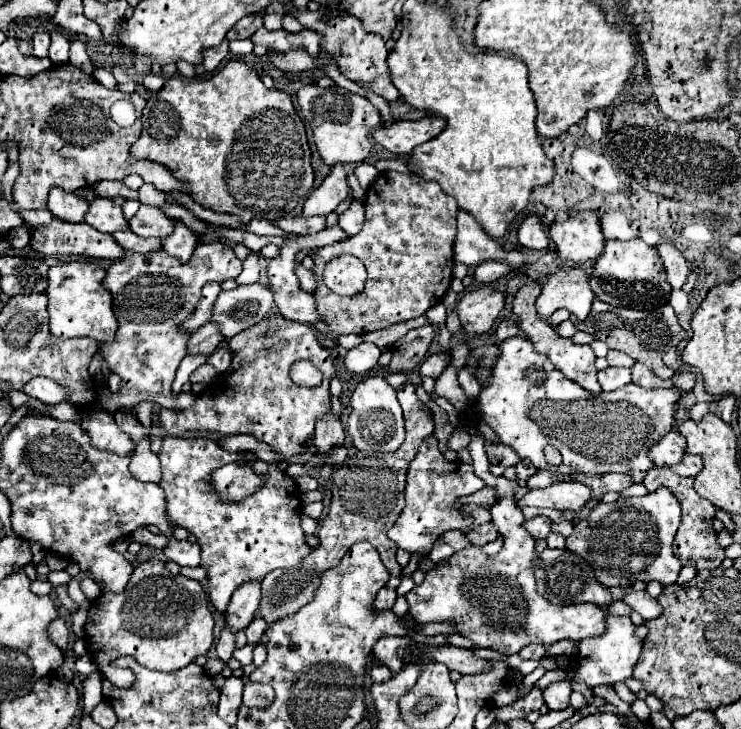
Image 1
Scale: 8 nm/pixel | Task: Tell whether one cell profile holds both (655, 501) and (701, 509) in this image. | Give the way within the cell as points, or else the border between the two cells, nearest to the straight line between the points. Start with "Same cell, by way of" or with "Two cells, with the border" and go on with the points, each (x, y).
Two cells, with the border (649, 493), (656, 491), (660, 486), (665, 486), (680, 503), (681, 524), (673, 541), (673, 551), (683, 562), (683, 565)

